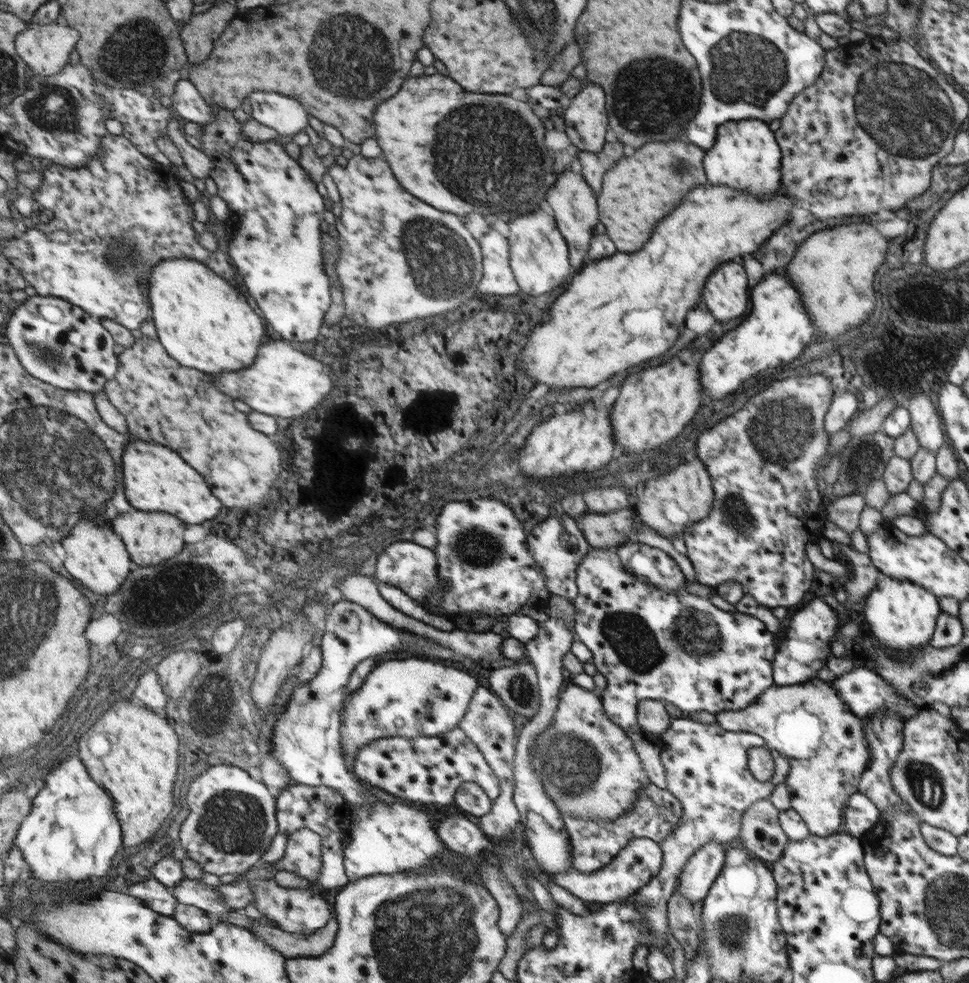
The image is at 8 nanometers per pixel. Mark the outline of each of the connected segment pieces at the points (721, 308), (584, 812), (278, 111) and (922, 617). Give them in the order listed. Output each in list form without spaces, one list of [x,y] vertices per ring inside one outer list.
[[[727,262],[715,268],[715,276],[703,288],[703,304],[716,322],[741,316],[747,308],[747,278],[743,266]]]
[[[568,685],[559,692],[553,720],[536,736],[531,756],[532,764],[535,764],[535,770],[556,808],[573,817],[618,819],[634,805],[638,792],[649,783],[630,737],[606,715],[600,695],[578,685]]]
[[[259,90],[249,96],[252,117],[281,136],[294,136],[305,132],[309,126],[309,114],[299,100],[279,94]]]
[[[882,573],[877,578],[875,588],[864,599],[865,605],[859,620],[866,622],[874,640],[895,652],[912,654],[929,645],[935,631],[940,608],[935,596],[921,586],[907,580],[893,580]]]

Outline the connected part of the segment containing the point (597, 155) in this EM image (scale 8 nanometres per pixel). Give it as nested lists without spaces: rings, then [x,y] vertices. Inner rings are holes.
[[[605,142],[599,152],[578,151],[576,158],[580,162],[583,178],[591,180],[591,188],[599,192],[603,172],[623,156],[623,146],[619,142]]]

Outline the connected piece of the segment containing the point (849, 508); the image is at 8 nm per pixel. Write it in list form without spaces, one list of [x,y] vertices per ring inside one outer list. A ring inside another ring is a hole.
[[[861,493],[836,497],[825,508],[825,520],[842,528],[844,533],[850,534],[851,531],[858,528],[859,513],[863,507],[863,494]]]

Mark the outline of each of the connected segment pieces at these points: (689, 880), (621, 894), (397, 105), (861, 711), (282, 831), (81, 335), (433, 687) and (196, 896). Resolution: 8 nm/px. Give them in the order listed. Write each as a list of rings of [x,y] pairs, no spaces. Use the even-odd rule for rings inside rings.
[[[713,841],[703,844],[684,864],[675,891],[691,904],[703,899],[709,886],[713,886],[714,880],[718,878],[718,874],[721,874],[719,872],[722,870],[721,864],[725,864],[721,844]]]
[[[638,838],[627,843],[617,858],[613,858],[605,867],[598,868],[590,873],[579,872],[571,867],[561,874],[550,877],[550,882],[568,890],[573,896],[584,902],[614,903],[626,899],[635,894],[642,886],[645,886],[651,878],[658,874],[662,866],[662,851],[654,840]]]
[[[437,73],[432,76],[422,75],[417,78],[407,78],[407,84],[403,84],[403,88],[399,88],[399,96],[391,96],[391,100],[383,100],[383,104],[379,106],[379,112],[373,112],[373,116],[375,116],[375,138],[377,138],[377,144],[379,144],[381,152],[383,152],[383,156],[387,156],[387,164],[391,164],[391,168],[395,168],[395,176],[399,176],[397,178],[399,184],[403,184],[402,187],[407,192],[411,192],[413,196],[419,196],[419,200],[433,208],[439,208],[441,212],[453,213],[455,215],[469,214],[470,212],[479,212],[479,214],[507,212],[507,210],[515,208],[517,204],[523,205],[523,202],[529,202],[541,186],[548,186],[549,188],[554,182],[555,177],[551,174],[553,157],[543,142],[543,126],[541,126],[539,118],[531,112],[531,106],[527,102],[513,100],[509,95],[468,92],[450,77],[441,76]],[[485,160],[491,160],[493,164],[489,164],[487,170],[483,168],[479,172],[479,162],[485,162]]]
[[[851,667],[847,672],[837,676],[835,682],[829,685],[835,689],[835,693],[839,693],[839,698],[848,706],[855,716],[868,717],[876,715],[879,711],[889,711],[895,713],[905,722],[909,717],[916,715],[921,707],[914,706],[910,700],[899,697],[899,693],[895,693],[895,689],[887,682],[883,681],[881,676],[877,676],[872,670],[862,667]]]
[[[296,783],[281,791],[278,796],[277,819],[279,832],[271,842],[267,854],[263,854],[261,863],[273,863],[281,860],[287,850],[290,836],[301,829],[311,829],[322,836],[323,866],[316,885],[325,891],[334,888],[343,888],[349,884],[350,876],[346,871],[346,849],[351,844],[351,819],[350,806],[347,804],[343,793],[337,788],[309,787],[303,783]]]
[[[39,294],[26,298],[13,310],[5,336],[27,372],[53,386],[68,391],[103,392],[106,384],[118,374],[119,355],[115,352],[114,336],[103,326],[101,318],[91,316],[91,313],[85,312],[79,305],[71,304],[71,301]]]
[[[387,660],[381,662],[379,668],[371,670],[366,676],[366,680],[357,690],[351,692],[343,703],[342,717],[342,743],[344,755],[353,759],[356,750],[376,738],[404,736],[405,738],[415,738],[418,736],[437,736],[444,732],[451,731],[458,726],[463,713],[467,710],[469,700],[473,691],[477,688],[475,678],[469,674],[447,668],[429,660]]]
[[[200,879],[182,880],[172,889],[181,904],[188,904],[202,908],[217,923],[226,922],[226,916],[237,908],[230,908],[217,887],[209,886]]]

